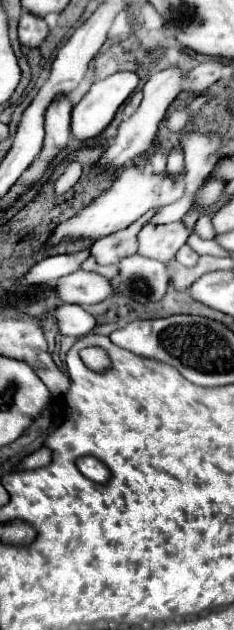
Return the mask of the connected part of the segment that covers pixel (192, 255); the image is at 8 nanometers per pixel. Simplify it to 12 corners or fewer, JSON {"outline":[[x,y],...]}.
{"outline":[[185,243],[177,261],[181,265],[193,267],[199,255]]}

